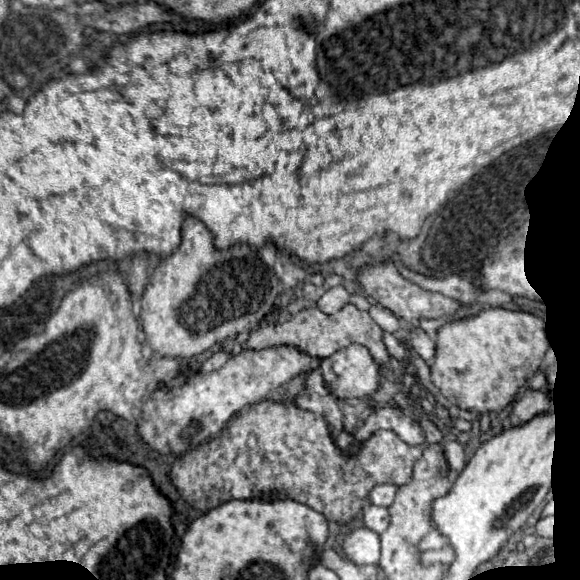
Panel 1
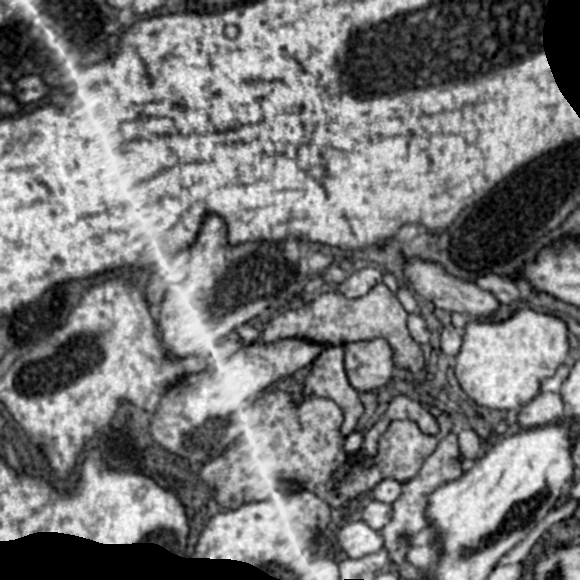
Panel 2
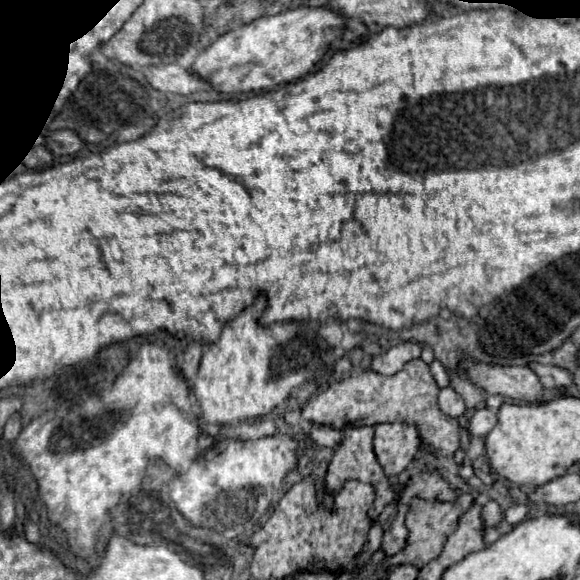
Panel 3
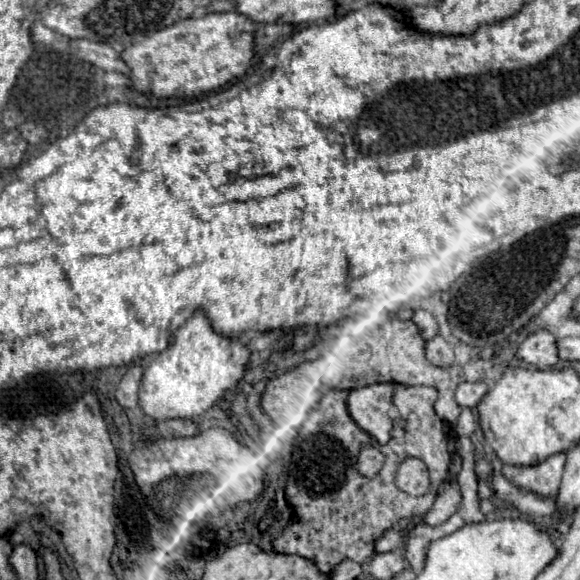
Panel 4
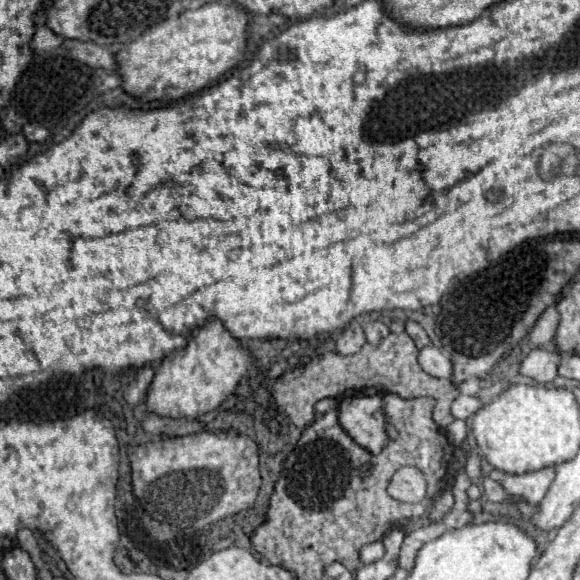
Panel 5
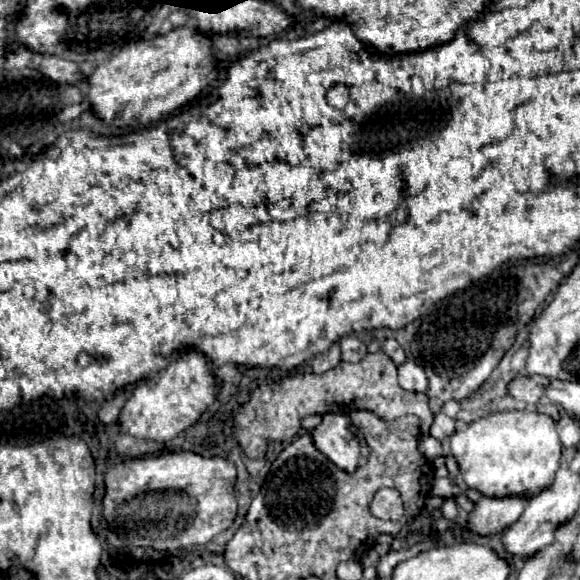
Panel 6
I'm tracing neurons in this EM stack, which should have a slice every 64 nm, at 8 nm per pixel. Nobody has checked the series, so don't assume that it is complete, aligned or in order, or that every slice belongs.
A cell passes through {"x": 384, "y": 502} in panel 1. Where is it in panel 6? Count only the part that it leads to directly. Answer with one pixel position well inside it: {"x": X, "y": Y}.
{"x": 350, "y": 571}

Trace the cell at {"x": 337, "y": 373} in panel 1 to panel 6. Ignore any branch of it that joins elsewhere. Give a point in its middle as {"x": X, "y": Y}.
{"x": 333, "y": 438}

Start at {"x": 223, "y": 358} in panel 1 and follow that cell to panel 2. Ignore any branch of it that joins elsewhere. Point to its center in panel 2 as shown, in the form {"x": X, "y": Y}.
{"x": 225, "y": 350}

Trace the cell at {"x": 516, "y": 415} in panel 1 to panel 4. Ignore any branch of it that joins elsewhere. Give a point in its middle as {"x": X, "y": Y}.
{"x": 545, "y": 480}

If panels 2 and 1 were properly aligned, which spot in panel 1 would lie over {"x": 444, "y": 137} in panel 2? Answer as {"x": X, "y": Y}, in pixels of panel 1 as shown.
{"x": 412, "y": 145}

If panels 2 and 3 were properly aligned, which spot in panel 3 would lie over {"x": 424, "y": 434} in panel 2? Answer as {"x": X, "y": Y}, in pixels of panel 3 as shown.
{"x": 450, "y": 511}

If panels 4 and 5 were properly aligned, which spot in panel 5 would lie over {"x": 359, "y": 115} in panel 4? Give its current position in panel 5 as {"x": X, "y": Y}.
{"x": 364, "y": 107}

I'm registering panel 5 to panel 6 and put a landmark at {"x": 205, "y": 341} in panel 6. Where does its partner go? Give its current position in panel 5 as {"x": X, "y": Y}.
{"x": 226, "y": 323}

